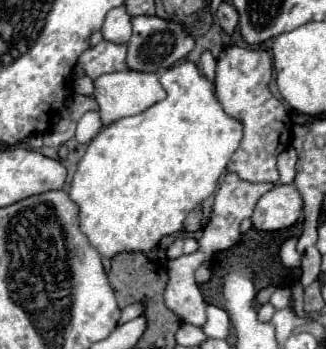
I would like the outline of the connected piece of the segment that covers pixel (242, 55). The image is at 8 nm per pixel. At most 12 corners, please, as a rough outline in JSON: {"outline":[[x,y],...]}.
{"outline":[[225,47],[215,95],[243,125],[227,171],[279,183],[291,145],[287,107],[271,95],[271,57]]}

